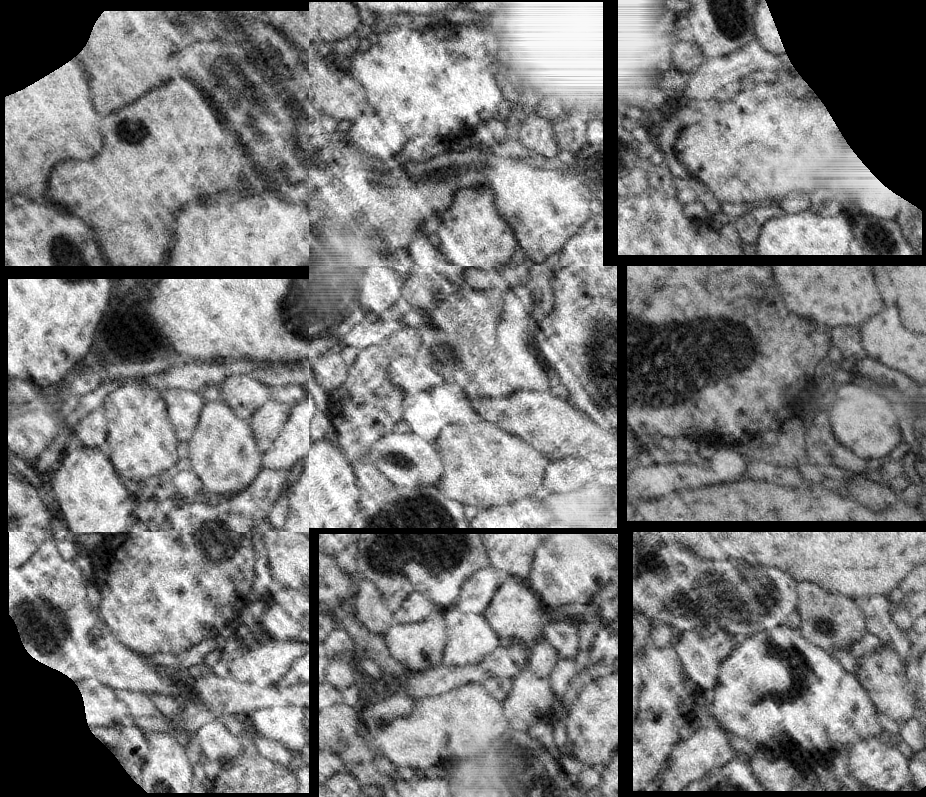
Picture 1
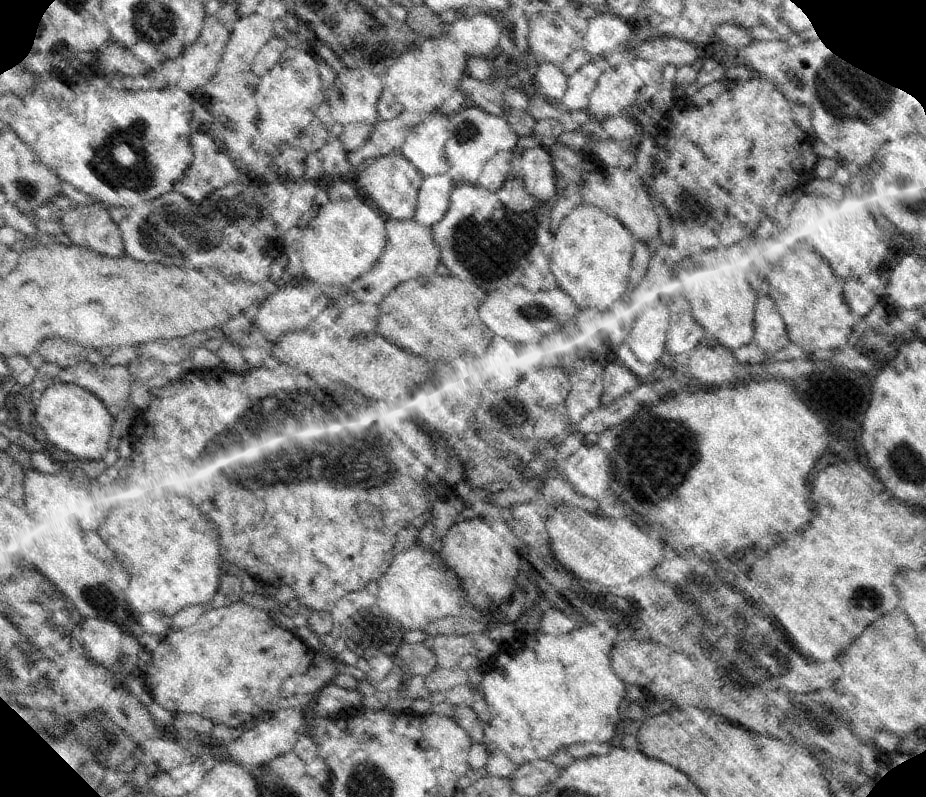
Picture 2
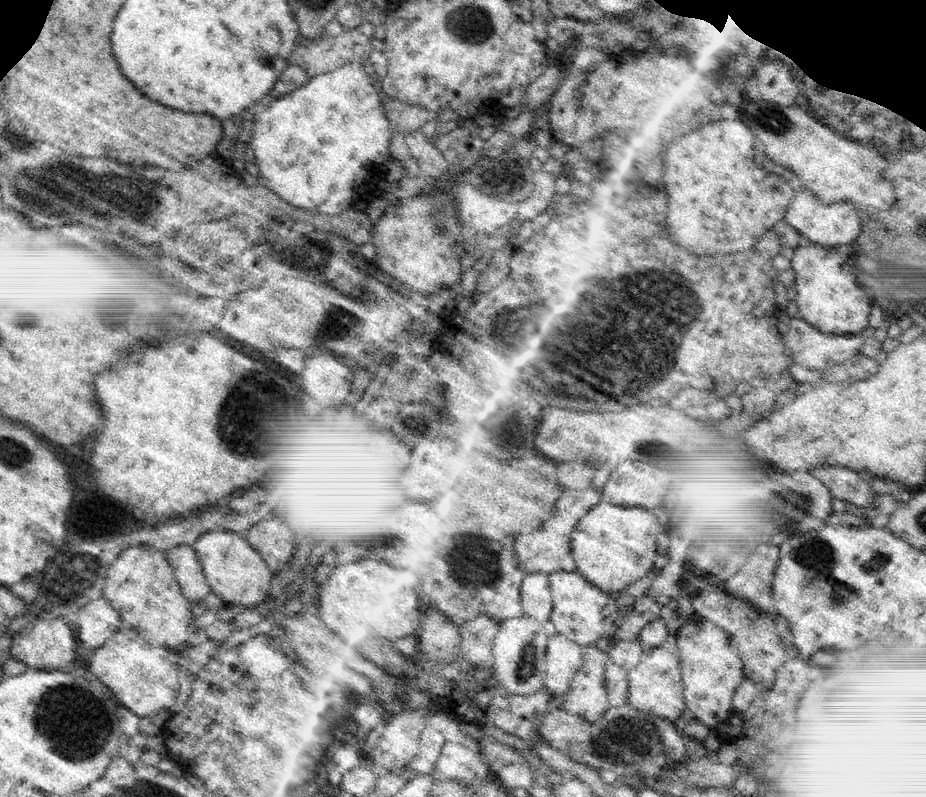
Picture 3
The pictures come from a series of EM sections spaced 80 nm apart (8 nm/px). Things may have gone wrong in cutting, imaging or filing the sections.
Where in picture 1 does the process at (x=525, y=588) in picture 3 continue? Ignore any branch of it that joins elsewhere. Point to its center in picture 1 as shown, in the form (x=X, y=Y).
(x=475, y=591)

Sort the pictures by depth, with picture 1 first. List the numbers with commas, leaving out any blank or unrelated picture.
1, 2, 3

